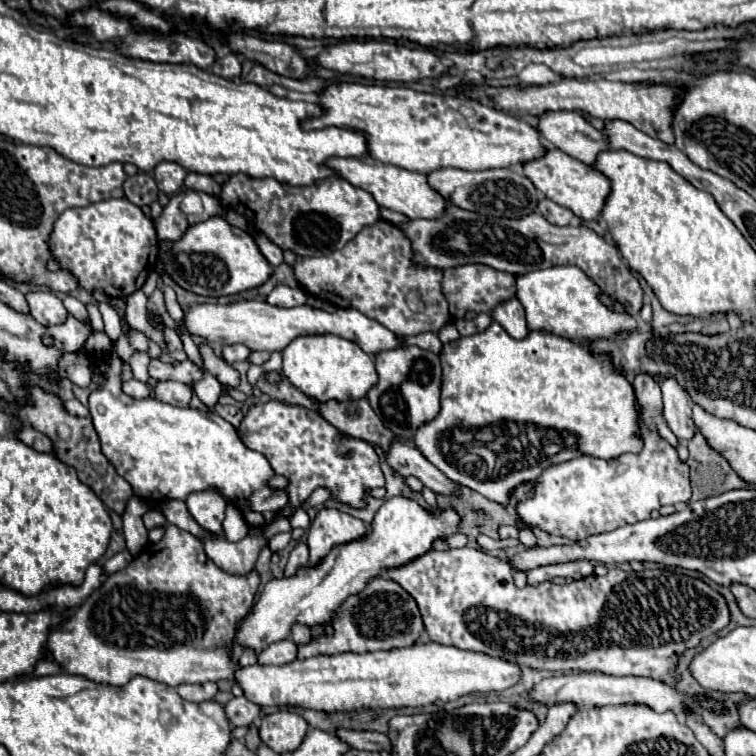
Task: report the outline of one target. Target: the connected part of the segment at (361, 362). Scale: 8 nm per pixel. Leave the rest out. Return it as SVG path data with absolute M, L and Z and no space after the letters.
M335 334L297 336L283 350L281 372L295 388L307 396L319 398L321 402L327 398L363 398L377 382L373 358L365 354L355 342Z

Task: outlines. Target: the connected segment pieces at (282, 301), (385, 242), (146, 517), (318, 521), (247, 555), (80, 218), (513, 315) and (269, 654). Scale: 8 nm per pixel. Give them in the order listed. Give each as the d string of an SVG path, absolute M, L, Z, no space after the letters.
M277 286L269 296L267 302L279 308L293 308L303 306L307 302L307 292L303 288L289 288L289 286Z
M385 220L365 226L341 250L319 258L297 258L295 262L295 278L309 294L339 308L357 308L399 336L439 332L443 324L451 322L451 316L447 314L447 300L439 290L441 276L441 270L411 270L411 242L407 242L407 238L403 238L403 234L399 234L399 230Z
M149 510L149 512L143 514L143 524L145 524L147 530L153 530L153 528L165 524L165 516L161 512L157 512L157 510Z
M321 510L311 524L307 546L309 566L317 566L335 546L349 544L367 534L367 526L339 510Z
M247 536L239 542L227 542L225 538L209 538L203 542L207 556L227 574L245 576L255 568L259 552L267 546L263 536Z
M111 198L101 200L83 208L65 210L53 224L53 232L49 236L49 254L59 262L61 270L73 274L79 282L79 288L87 292L105 292L109 298L127 298L135 290L139 290L147 276L155 270L159 240L155 234L153 220L147 218L139 206L131 204L127 198Z
M509 298L501 304L497 304L491 310L491 318L495 322L499 322L513 338L525 338L529 334L527 324L525 324L525 314L523 314L523 306L519 306L517 298Z
M287 638L287 640L279 640L279 642L273 642L269 644L261 654L259 654L259 664L287 664L291 662L293 658L297 656L297 644Z

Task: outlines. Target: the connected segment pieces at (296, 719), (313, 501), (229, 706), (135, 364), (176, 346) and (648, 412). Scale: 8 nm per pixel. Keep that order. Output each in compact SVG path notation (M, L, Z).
M277 710L261 718L259 738L263 744L273 748L277 754L291 752L299 748L303 734L307 732L307 722L289 710Z
M317 488L313 494L311 494L311 498L309 498L309 506L311 508L315 508L315 512L318 513L320 510L319 506L323 506L324 508L327 508L327 500L329 500L329 490L323 490L323 488Z
M233 698L225 704L225 716L233 726L249 726L259 718L259 706L247 698Z
M135 350L133 356L129 358L129 366L131 366L131 372L137 380L141 382L147 382L149 380L149 374L147 374L147 366L149 366L149 354L147 352L141 352L141 350Z
M167 328L165 330L165 342L167 342L167 348L173 352L173 350L183 350L183 342L179 338L179 334L173 330L173 328Z
M641 374L639 378L633 380L633 390L635 390L635 400L637 400L637 408L639 408L639 424L651 426L655 430L659 430L659 434L677 448L677 454L681 458L681 462L687 460L687 448L677 444L675 434L669 430L665 418L663 418L663 404L661 404L661 388L659 384L649 376L649 374Z

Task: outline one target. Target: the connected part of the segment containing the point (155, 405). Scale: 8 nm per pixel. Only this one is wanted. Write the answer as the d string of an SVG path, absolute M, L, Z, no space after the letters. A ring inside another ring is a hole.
M113 358L107 360L107 384L103 388L97 388L89 394L89 412L93 426L101 440L101 452L105 458L115 466L117 474L123 476L137 498L141 500L185 500L191 492L217 488L229 502L239 504L239 498L249 498L249 508L259 510L267 522L275 520L275 512L281 510L287 504L285 490L271 490L267 482L273 478L273 470L263 458L263 454L247 450L243 446L237 430L223 420L219 414L209 410L195 410L195 408L179 408L165 402L159 402L155 398L143 398L135 400L121 390L121 360Z

